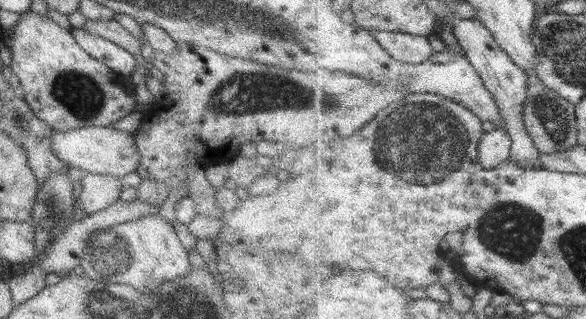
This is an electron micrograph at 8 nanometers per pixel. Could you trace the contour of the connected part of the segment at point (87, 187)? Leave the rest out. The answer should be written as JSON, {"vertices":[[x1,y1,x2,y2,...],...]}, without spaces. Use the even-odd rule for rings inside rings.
{"vertices":[[83,173,80,179,82,187,77,199,80,212,85,216,113,204,119,199,122,188,120,179,113,175]]}

